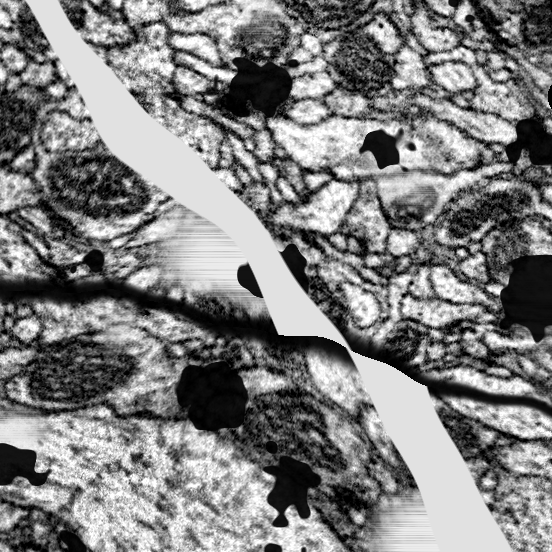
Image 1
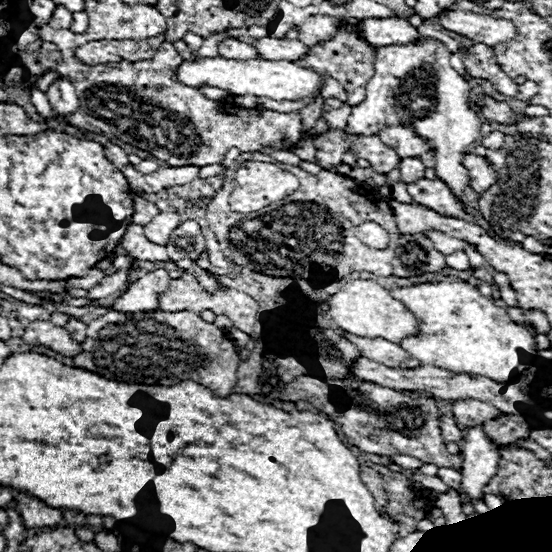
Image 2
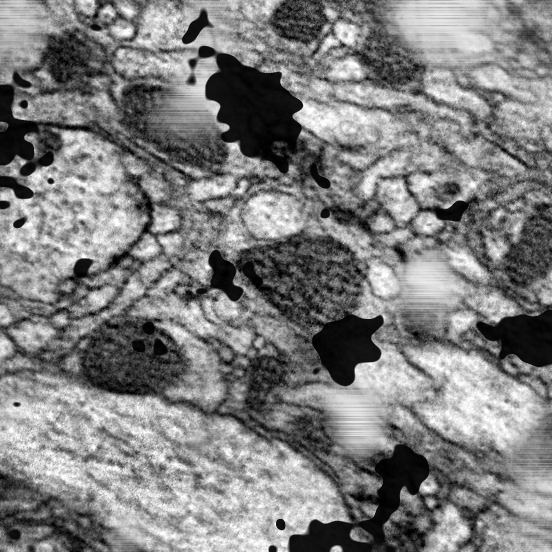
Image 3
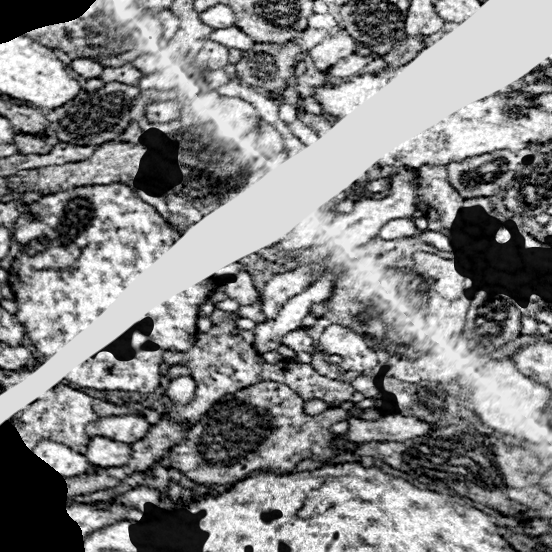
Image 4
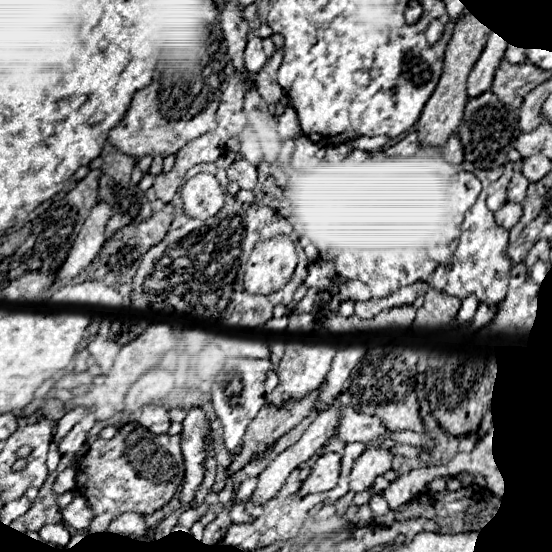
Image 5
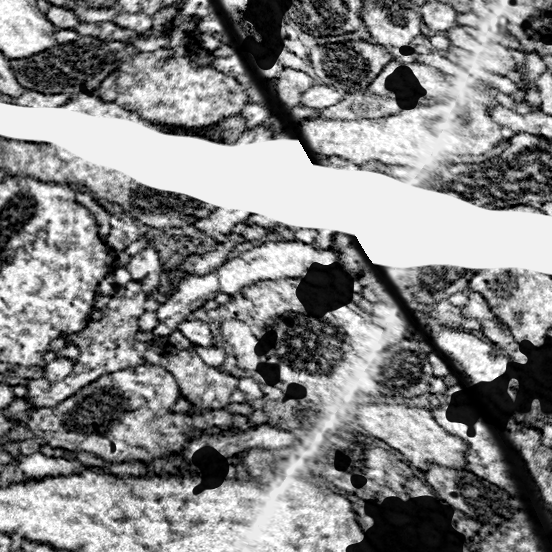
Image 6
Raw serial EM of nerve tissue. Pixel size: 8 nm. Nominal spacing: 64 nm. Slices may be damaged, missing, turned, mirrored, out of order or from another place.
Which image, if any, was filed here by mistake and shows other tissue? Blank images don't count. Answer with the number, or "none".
none

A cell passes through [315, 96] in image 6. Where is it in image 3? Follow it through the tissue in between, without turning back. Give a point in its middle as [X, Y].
[317, 88]

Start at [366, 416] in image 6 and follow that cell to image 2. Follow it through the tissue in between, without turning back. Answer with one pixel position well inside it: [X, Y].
[362, 307]

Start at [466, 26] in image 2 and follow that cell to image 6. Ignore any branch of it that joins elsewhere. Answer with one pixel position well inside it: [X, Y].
[425, 80]

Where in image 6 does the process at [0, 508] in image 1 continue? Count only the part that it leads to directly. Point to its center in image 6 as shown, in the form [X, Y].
[35, 551]

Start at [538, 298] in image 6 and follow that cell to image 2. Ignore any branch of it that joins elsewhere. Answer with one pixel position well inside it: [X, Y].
[540, 185]

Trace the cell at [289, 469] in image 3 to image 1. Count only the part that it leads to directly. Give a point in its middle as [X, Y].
[225, 550]

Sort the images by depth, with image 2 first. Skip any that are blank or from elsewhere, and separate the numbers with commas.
2, 3, 5, 1, 4, 6

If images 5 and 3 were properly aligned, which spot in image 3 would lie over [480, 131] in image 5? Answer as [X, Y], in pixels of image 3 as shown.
[74, 67]

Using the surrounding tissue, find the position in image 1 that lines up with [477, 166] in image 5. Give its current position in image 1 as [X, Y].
[28, 125]

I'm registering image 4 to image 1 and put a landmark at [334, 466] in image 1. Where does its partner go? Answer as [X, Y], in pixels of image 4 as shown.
[509, 493]

